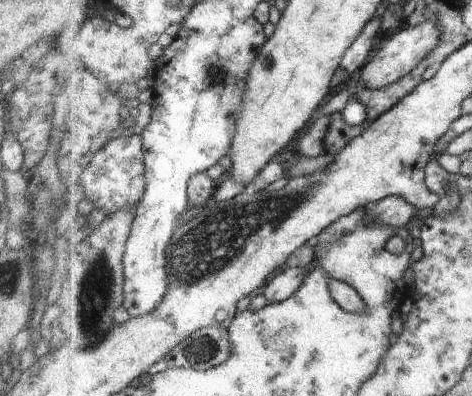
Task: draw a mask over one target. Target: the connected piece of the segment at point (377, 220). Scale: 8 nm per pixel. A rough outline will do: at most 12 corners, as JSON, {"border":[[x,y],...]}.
{"border":[[401,196],[373,202],[368,224],[410,227],[414,207]]}

